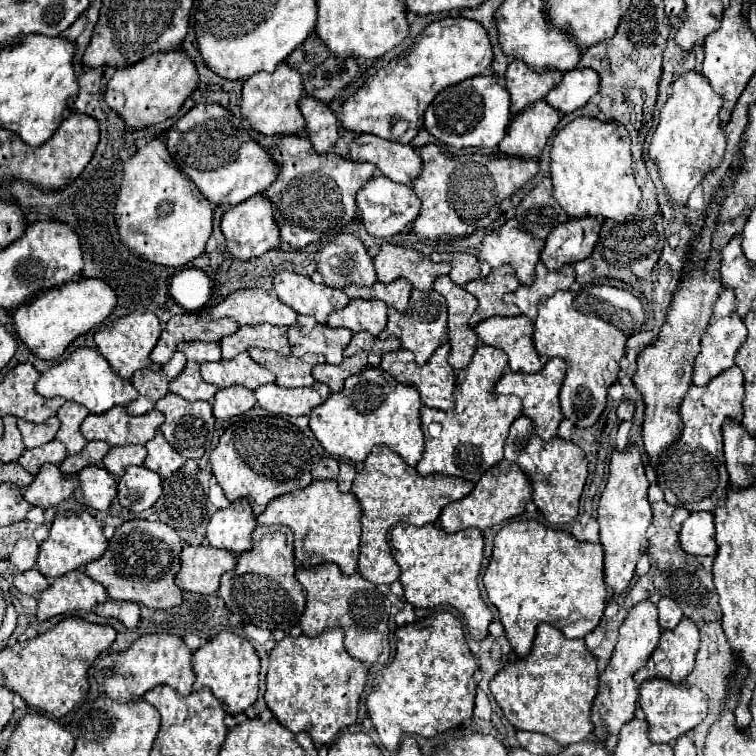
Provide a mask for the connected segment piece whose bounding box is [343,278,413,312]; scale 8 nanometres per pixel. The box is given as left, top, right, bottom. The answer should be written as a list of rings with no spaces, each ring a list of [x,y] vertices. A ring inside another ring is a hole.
[[[399,278],[391,284],[381,284],[375,282],[369,288],[361,288],[361,286],[347,286],[343,288],[343,292],[349,298],[361,298],[361,300],[381,300],[385,302],[389,308],[395,308],[399,312],[403,312],[407,308],[409,302],[409,294],[411,294],[411,284],[405,278]]]

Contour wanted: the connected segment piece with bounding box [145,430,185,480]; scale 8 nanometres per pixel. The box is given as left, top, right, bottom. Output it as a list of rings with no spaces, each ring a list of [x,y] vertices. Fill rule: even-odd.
[[[159,430],[155,432],[155,438],[145,444],[145,448],[147,448],[145,466],[149,470],[157,472],[163,480],[169,478],[173,472],[177,472],[179,466],[185,464],[185,458],[169,446],[169,442],[165,440],[165,436]]]

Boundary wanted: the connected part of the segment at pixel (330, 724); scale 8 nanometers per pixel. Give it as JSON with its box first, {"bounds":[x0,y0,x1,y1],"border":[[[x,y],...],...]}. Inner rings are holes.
{"bounds":[265,628,367,746],"border":[[[329,628],[321,632],[315,638],[309,638],[301,634],[299,638],[285,636],[271,652],[269,656],[269,672],[267,672],[267,690],[265,690],[265,702],[273,716],[291,732],[309,732],[313,742],[317,746],[329,744],[333,736],[343,730],[345,726],[355,724],[357,720],[357,708],[359,708],[359,696],[365,688],[367,674],[361,668],[361,662],[351,658],[343,648],[343,630],[341,628]]]}

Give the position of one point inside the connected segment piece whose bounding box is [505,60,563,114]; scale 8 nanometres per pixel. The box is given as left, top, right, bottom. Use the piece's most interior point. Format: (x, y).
(525, 87)

